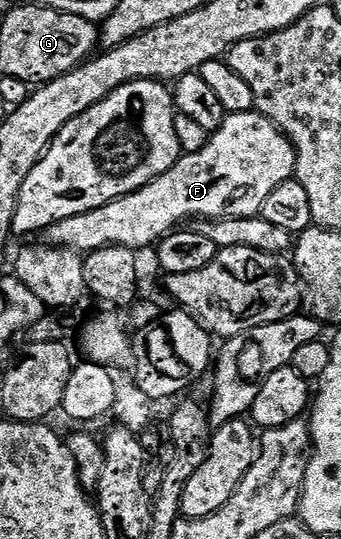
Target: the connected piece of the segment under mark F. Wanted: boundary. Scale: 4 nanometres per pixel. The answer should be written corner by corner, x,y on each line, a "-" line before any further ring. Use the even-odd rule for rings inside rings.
249,112
228,114
224,123
211,131
206,148
202,152
184,154
162,176
133,194
122,196
102,208
94,208
82,216
70,216
58,224
48,227
47,241
53,246
66,246
77,252
101,250
103,246
130,246
141,248
159,243
166,234
171,234
187,218
208,218
204,220
223,220
225,218
254,218
259,215
266,196
278,188
278,184
289,181
296,173
296,153
292,141
266,117
265,114

